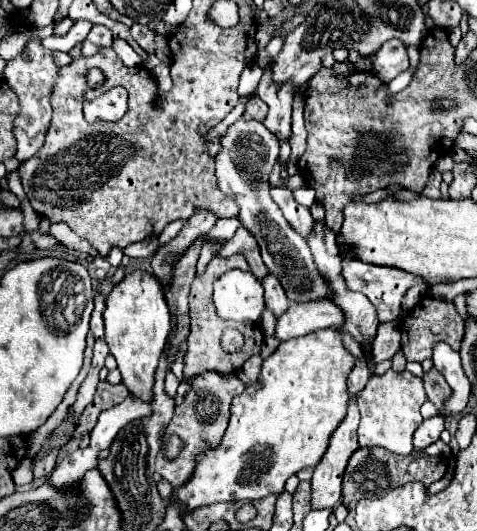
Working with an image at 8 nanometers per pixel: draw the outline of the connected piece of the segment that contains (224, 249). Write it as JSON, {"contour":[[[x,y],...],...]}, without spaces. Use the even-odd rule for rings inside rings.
{"contour":[[[238,228],[234,238],[224,242],[220,246],[220,250],[216,252],[216,256],[232,256],[232,254],[242,254],[250,264],[250,272],[258,280],[264,280],[264,276],[270,274],[266,264],[262,262],[262,256],[260,256],[260,250],[258,250],[258,244],[256,244],[254,236],[246,228]]]}

